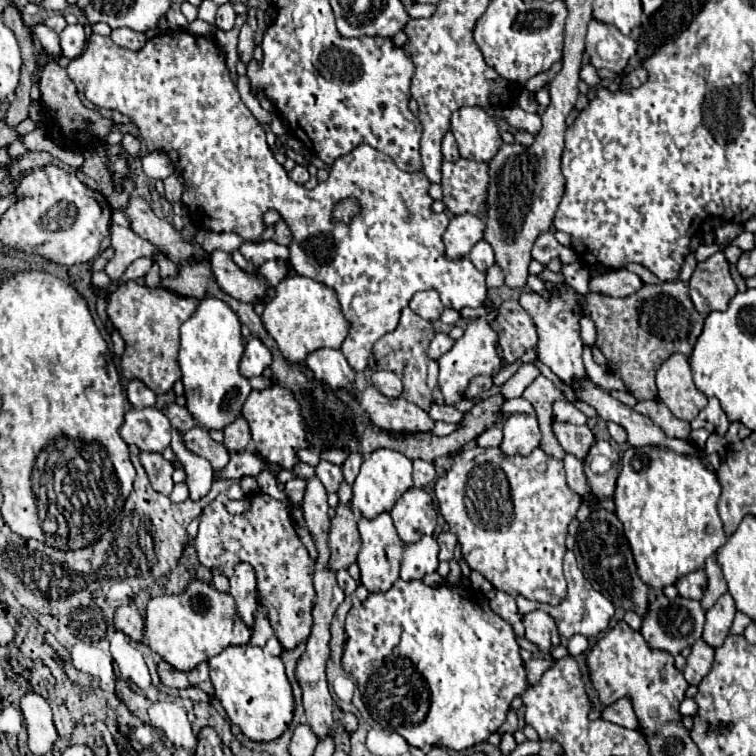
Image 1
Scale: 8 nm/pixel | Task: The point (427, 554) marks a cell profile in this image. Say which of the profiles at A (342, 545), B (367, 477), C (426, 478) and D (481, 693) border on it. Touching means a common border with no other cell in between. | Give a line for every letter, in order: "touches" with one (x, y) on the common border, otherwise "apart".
A: apart
B: apart
C: apart
D: touches (410, 580)

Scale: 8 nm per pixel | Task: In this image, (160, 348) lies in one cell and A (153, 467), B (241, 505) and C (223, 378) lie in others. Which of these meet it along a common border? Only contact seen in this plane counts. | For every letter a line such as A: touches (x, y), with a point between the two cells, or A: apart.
A: apart
B: apart
C: touches (179, 338)

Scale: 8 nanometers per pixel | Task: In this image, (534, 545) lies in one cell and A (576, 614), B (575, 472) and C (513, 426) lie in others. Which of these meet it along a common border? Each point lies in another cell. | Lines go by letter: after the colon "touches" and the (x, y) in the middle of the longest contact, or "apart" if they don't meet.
A: touches (565, 582)
B: touches (567, 483)
C: touches (516, 455)

